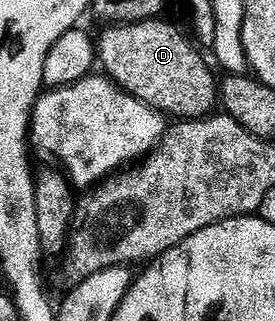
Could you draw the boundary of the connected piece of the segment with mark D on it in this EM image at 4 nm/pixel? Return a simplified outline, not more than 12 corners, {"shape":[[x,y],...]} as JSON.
{"shape":[[164,18],[106,26],[104,74],[186,118],[219,103],[202,52]]}

